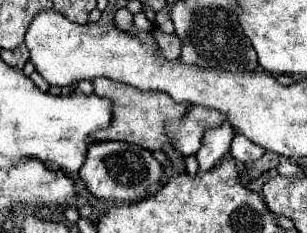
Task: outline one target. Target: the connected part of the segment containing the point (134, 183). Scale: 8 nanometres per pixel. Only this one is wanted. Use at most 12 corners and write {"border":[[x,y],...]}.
{"border":[[95,141],[79,177],[95,197],[135,203],[159,191],[149,149]]}

